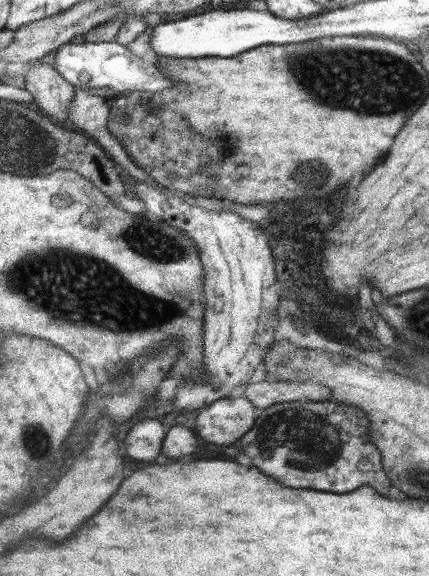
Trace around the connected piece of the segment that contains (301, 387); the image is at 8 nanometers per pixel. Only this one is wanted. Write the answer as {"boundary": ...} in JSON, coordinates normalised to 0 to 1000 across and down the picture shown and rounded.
{"boundary":[[[613,661],[578,665],[569,688],[583,693],[608,714],[643,700],[718,694],[727,698],[765,696],[769,674],[727,661],[690,665],[676,661]]]}

